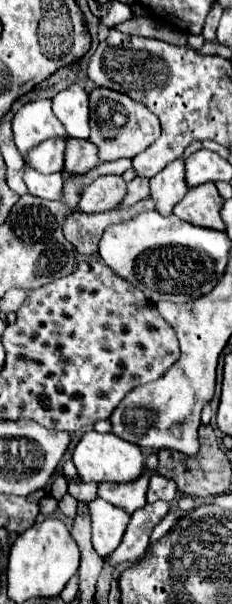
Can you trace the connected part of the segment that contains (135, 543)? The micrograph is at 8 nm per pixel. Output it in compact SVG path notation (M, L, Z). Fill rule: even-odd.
M157 501L153 505L137 509L131 515L131 523L123 535L121 545L107 557L111 571L117 569L121 563L135 563L147 553L151 531L167 513L169 513L169 503Z

